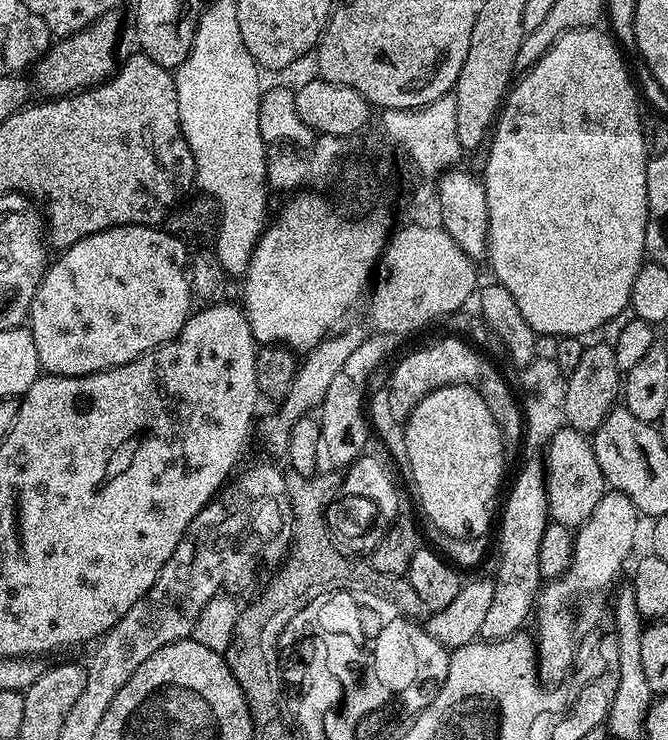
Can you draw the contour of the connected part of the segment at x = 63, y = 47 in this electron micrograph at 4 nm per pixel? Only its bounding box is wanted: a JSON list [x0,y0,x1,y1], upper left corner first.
[35,10,120,98]

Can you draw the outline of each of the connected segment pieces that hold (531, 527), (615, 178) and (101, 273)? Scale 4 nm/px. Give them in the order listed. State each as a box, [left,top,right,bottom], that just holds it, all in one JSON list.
[[480,460,550,640],[482,27,650,338],[30,224,194,376]]

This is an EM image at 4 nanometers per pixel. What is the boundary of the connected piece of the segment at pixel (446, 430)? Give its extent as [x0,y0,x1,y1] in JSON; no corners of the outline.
[404,384,506,540]

